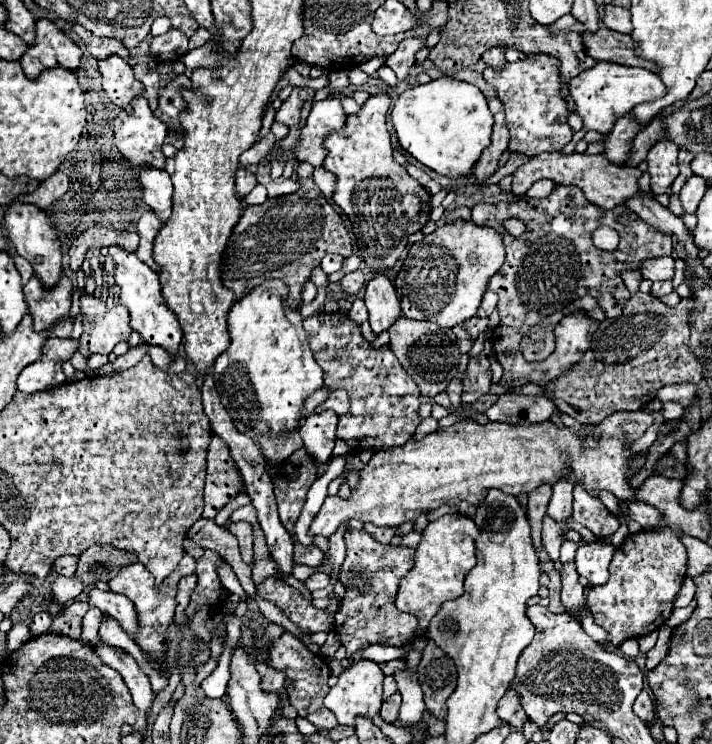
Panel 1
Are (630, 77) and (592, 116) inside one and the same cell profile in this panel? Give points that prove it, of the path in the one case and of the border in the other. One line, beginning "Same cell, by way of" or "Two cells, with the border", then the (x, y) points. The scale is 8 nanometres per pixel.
Same cell, by way of (611, 98)

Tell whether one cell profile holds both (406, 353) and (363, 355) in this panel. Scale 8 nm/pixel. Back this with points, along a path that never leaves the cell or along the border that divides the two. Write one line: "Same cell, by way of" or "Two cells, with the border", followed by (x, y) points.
Two cells, with the border (389, 345), (403, 370), (413, 378), (415, 384), (419, 387), (419, 392), (423, 399)

